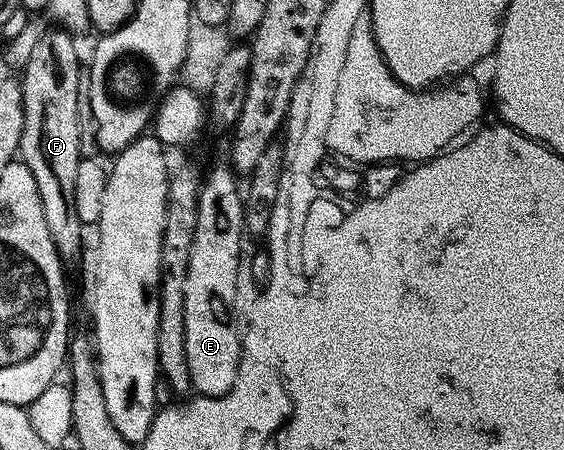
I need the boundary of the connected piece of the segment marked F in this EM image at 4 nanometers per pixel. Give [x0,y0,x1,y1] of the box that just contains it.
[21,29,84,261]

